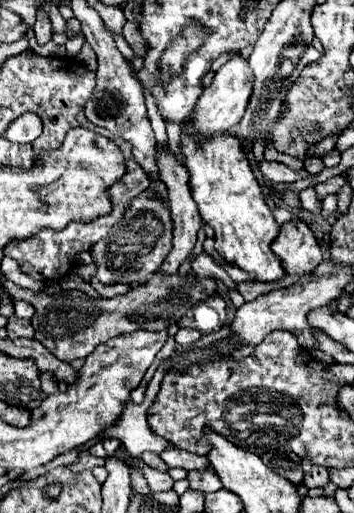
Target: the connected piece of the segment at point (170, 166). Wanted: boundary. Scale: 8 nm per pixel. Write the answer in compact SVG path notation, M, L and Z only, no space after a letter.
M158 148L158 162L160 162L160 180L166 184L168 188L168 200L170 200L170 210L172 210L172 220L174 220L174 248L168 254L168 258L164 260L164 264L160 266L162 274L176 274L180 264L188 258L188 254L192 252L194 244L196 244L196 232L202 224L202 218L198 214L198 206L190 194L190 186L188 186L188 170L184 166L180 166L174 160L172 152L162 152Z

